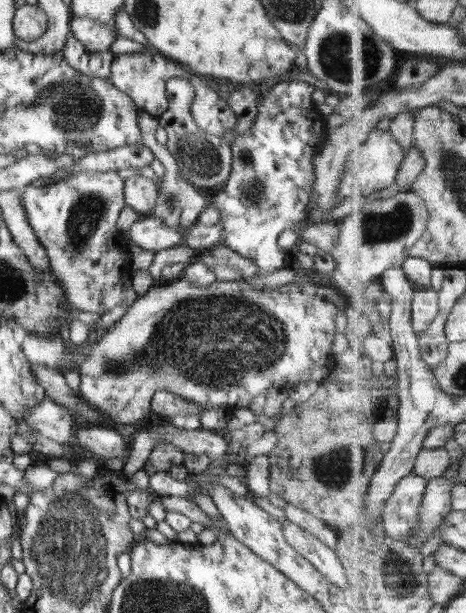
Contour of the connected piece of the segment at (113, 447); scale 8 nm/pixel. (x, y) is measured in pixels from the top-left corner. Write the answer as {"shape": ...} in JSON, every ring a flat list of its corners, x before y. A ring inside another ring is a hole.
{"shape":[[75,426,74,436,76,436,76,443,89,451,100,454,106,459,108,458,123,458,124,464,130,457,129,444,121,437,115,428,105,427,78,427],[129,450,130,452,127,452]]}

